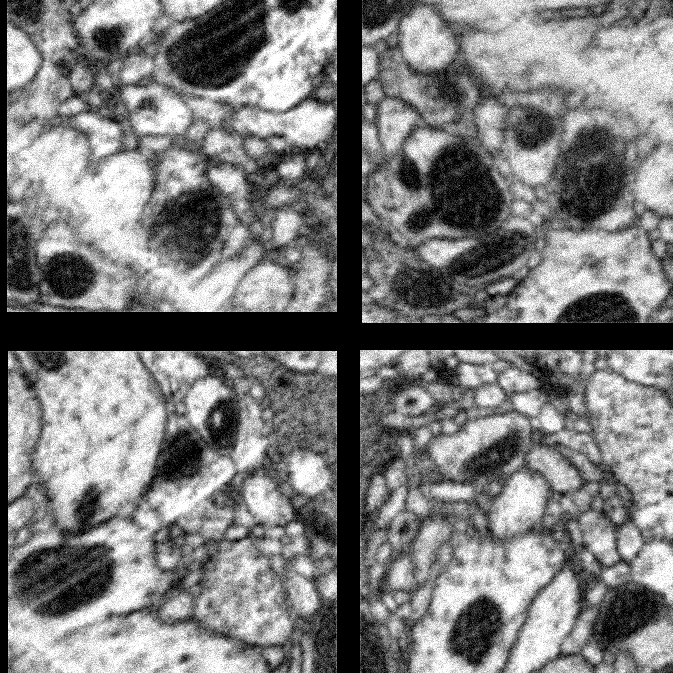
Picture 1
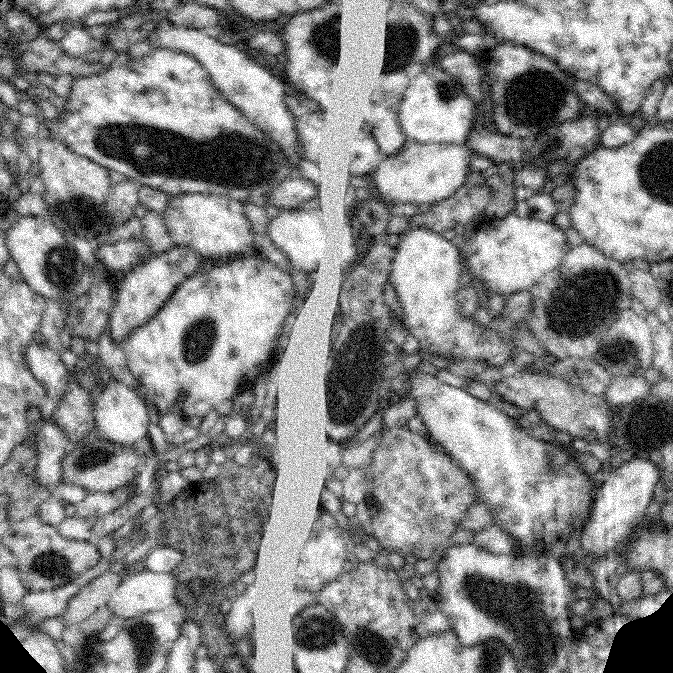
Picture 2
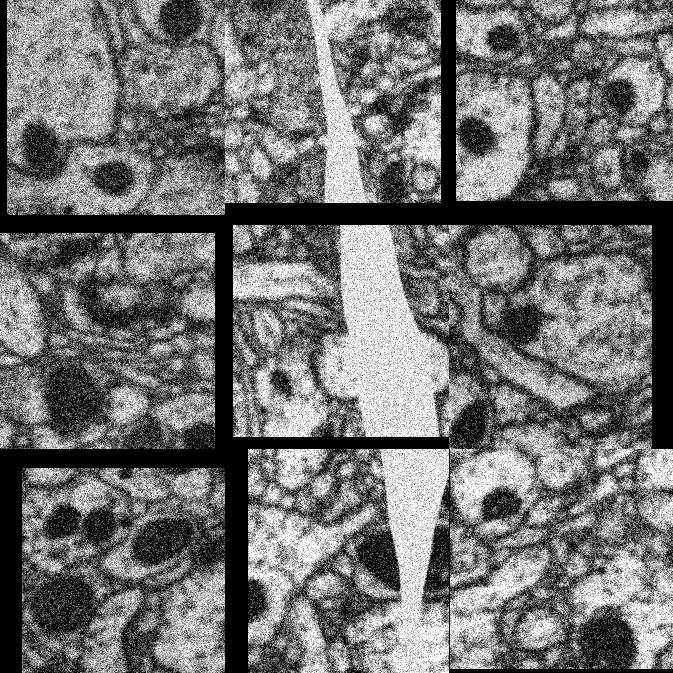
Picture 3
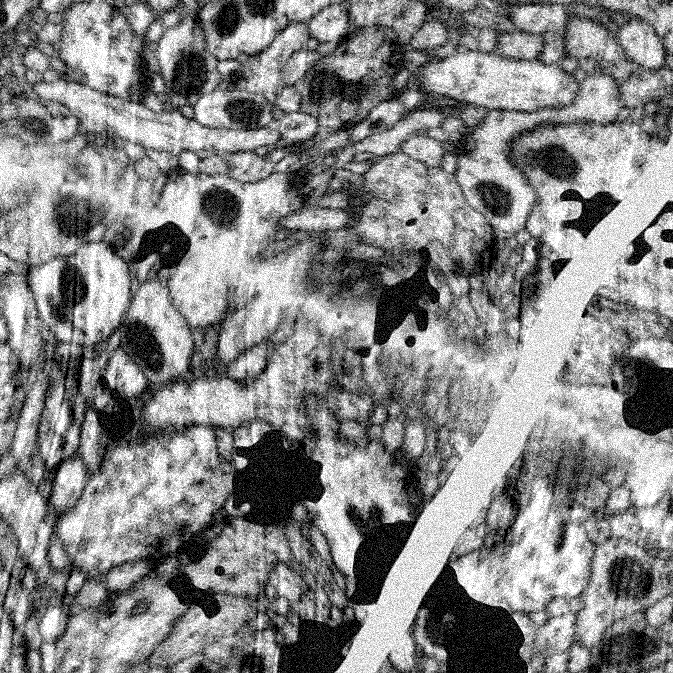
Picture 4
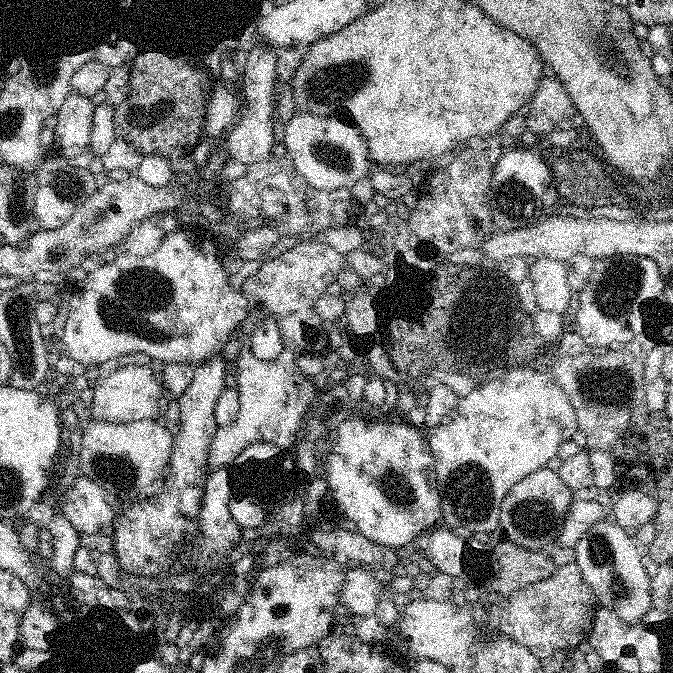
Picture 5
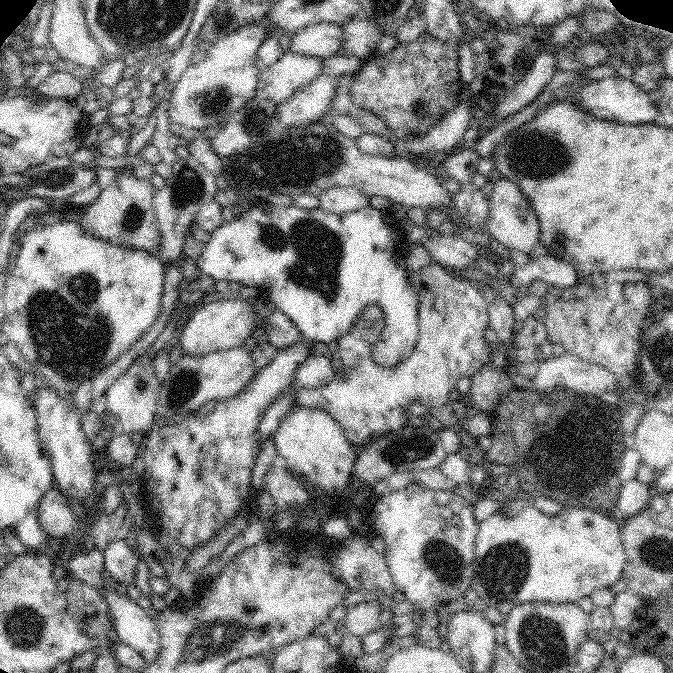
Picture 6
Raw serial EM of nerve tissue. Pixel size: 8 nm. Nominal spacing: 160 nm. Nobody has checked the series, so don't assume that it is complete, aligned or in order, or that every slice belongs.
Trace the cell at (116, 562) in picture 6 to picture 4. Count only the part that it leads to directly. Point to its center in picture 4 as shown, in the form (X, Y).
(70, 479)

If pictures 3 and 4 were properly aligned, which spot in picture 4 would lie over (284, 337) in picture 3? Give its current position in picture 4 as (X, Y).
(247, 232)

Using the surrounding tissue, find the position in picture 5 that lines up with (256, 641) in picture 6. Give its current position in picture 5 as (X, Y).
(287, 649)

